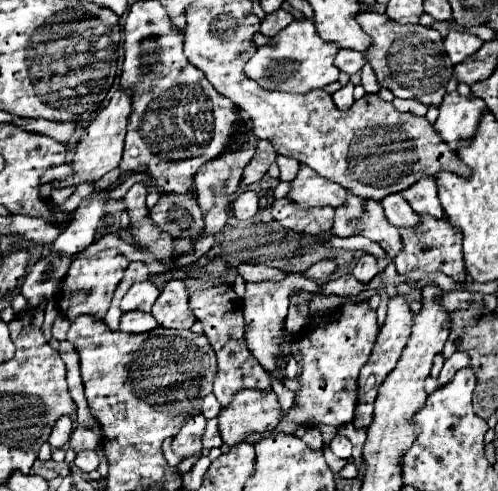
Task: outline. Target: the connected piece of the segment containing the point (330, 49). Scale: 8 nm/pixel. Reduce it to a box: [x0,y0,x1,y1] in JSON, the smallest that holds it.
[244,20,340,94]

